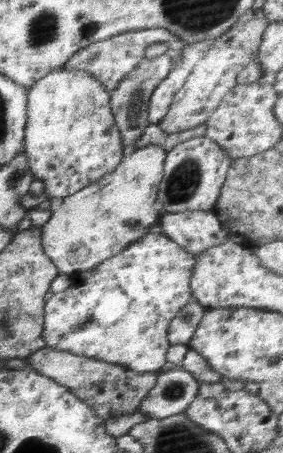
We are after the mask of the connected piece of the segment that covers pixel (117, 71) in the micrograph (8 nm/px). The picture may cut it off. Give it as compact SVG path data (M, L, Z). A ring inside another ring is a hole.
M145 28L123 32L117 36L110 37L109 40L91 44L76 55L71 56L71 59L67 60L63 67L69 70L81 70L85 73L91 73L93 78L97 78L98 81L102 82L108 93L113 93L118 85L142 63L142 60L145 59L145 49L152 43L167 44L168 51L172 56L177 55L186 46L186 41L183 37L179 37L165 28Z

